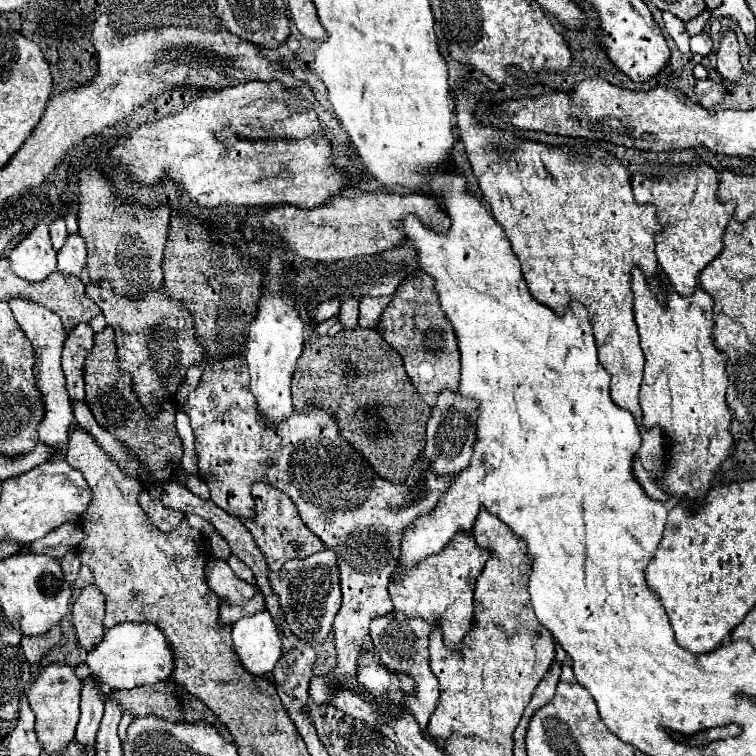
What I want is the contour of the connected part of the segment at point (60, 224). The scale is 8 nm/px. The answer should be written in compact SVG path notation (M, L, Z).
M57 218L51 226L51 242L55 246L55 250L59 250L67 238L67 228L65 228L65 220L63 218Z

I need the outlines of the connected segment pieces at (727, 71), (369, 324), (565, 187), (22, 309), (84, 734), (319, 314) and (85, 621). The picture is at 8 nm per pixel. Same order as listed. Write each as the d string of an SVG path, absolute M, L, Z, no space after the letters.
M727 32L723 34L723 40L721 40L721 46L719 46L719 52L717 52L717 72L721 74L723 82L735 82L739 80L745 70L739 62L739 44L735 40L735 32Z
M365 296L361 298L361 314L359 314L359 324L369 330L377 330L381 316L391 302L391 296Z
M467 82L465 90L457 94L457 130L459 138L465 144L465 152L469 156L473 174L479 180L483 198L489 202L493 218L501 224L505 230L513 254L521 262L521 270L525 276L525 282L533 294L533 298L547 308L563 314L571 302L581 302L589 316L593 326L593 336L599 352L601 366L611 376L611 400L623 408L633 412L637 428L641 432L641 446L633 460L633 476L639 480L639 486L647 492L649 498L655 492L655 484L659 484L659 476L665 468L665 462L669 458L669 442L659 426L645 428L641 422L641 406L639 406L639 380L643 374L643 350L639 346L639 334L633 320L633 290L631 290L631 270L637 266L641 268L649 288L657 294L659 304L665 304L667 294L665 286L659 280L661 268L655 256L655 234L661 232L661 224L657 220L655 208L651 204L637 204L633 200L629 172L625 166L609 156L607 152L601 152L597 148L589 148L585 154L575 156L569 154L571 148L551 148L539 142L519 140L511 136L509 132L497 130L493 126L481 126L473 110L479 104L481 96L481 84Z
M11 298L7 302L21 326L21 330L25 332L25 336L31 340L33 350L35 350L35 366L33 366L33 374L37 380L37 388L43 392L43 400L45 400L45 418L39 424L39 440L45 442L47 446L55 448L57 452L61 452L61 448L67 446L69 440L69 428L73 424L73 408L71 408L71 400L69 394L65 390L65 376L61 370L61 350L63 350L63 342L67 340L67 332L61 324L61 318L51 312L49 308L33 302L33 300L25 300L25 298Z
M91 676L83 680L81 690L81 718L77 724L77 742L85 748L95 746L95 734L99 728L99 720L103 718L103 700L101 700L101 684Z
M329 300L329 302L323 302L323 304L315 310L315 316L313 316L315 324L321 324L321 322L329 320L331 316L335 316L335 314L339 312L339 306L341 306L341 302L339 302L339 300Z
M93 584L85 586L73 604L73 626L81 646L95 648L95 644L103 640L105 634L103 616L105 616L105 604L101 590Z

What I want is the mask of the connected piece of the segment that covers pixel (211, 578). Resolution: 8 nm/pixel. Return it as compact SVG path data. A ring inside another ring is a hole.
M223 560L207 562L207 584L219 596L219 626L233 626L239 618L265 610L261 590L237 578Z

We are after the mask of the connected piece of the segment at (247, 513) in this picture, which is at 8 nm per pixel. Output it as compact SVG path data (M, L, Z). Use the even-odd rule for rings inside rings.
M243 356L225 358L225 360L207 360L201 382L195 390L187 394L183 402L183 412L191 418L191 428L195 434L195 448L199 460L199 476L211 490L211 500L223 508L227 514L239 514L245 518L253 518L255 504L251 496L251 486L255 482L267 482L289 494L293 504L297 504L299 516L311 528L311 532L337 554L339 564L339 584L343 592L343 604L333 620L335 648L337 648L337 666L333 674L313 676L311 678L311 700L315 704L327 704L333 696L339 676L355 674L361 652L373 652L373 644L369 638L369 622L375 616L387 616L393 610L387 584L391 574L395 572L395 564L399 562L399 540L403 538L403 528L415 520L415 516L423 516L423 512L431 512L439 502L439 496L447 490L447 484L455 478L455 474L435 474L431 472L425 456L417 456L415 466L407 474L403 482L389 482L381 478L369 462L365 462L363 454L355 452L347 440L343 440L337 420L333 412L321 408L307 408L303 412L293 410L293 414L279 422L277 426L267 426L263 416L255 410L255 396L249 390L249 372ZM415 486L421 486L421 494L415 494Z

